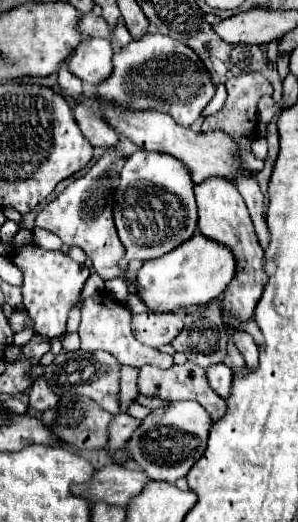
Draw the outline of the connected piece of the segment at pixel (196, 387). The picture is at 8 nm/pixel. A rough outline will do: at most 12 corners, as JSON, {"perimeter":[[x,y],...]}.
{"perimeter":[[194,362],[140,368],[140,394],[196,400],[212,420],[222,400]]}

